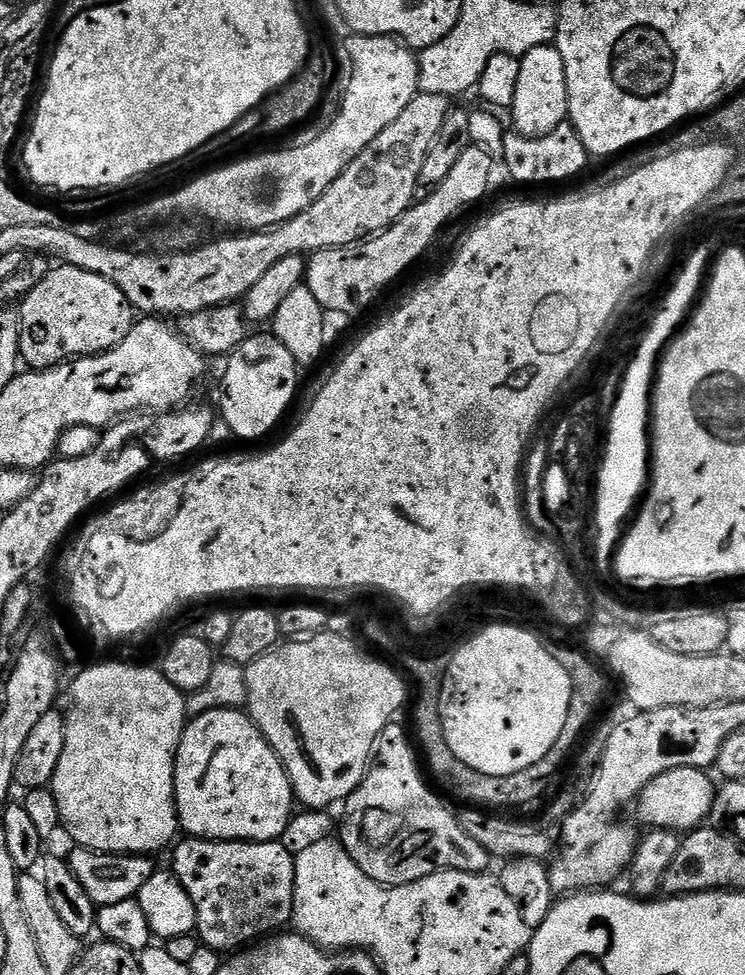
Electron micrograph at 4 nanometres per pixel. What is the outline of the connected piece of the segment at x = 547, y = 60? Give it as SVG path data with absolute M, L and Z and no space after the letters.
M552 44L538 46L520 57L518 94L514 94L510 115L511 127L524 136L545 136L568 120L566 70L562 66L562 54Z

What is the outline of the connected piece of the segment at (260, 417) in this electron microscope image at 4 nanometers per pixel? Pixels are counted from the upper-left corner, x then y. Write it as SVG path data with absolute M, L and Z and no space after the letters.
M249 335L227 357L224 377L220 380L218 416L229 423L233 437L260 440L280 419L296 396L296 359L275 336Z

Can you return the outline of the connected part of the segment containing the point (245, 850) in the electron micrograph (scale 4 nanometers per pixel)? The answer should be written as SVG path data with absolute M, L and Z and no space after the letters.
M182 840L175 845L170 868L194 902L196 932L203 947L228 954L283 929L280 927L291 921L296 857L282 842Z

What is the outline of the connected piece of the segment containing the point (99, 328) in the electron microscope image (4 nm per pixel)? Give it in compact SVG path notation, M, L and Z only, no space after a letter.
M67 266L56 267L53 267L51 271L49 271L46 278L42 278L42 282L38 282L38 286L34 286L34 290L23 300L18 308L20 314L20 358L21 361L32 370L53 368L55 364L63 364L82 356L97 356L100 352L109 352L111 348L117 348L120 343L123 342L126 338L126 334L130 334L134 323L134 309L132 304L126 298L126 294L122 294L122 290L118 290L118 286L114 286L114 282L106 282L106 278L102 278L98 274L90 274L90 270L69 268Z

